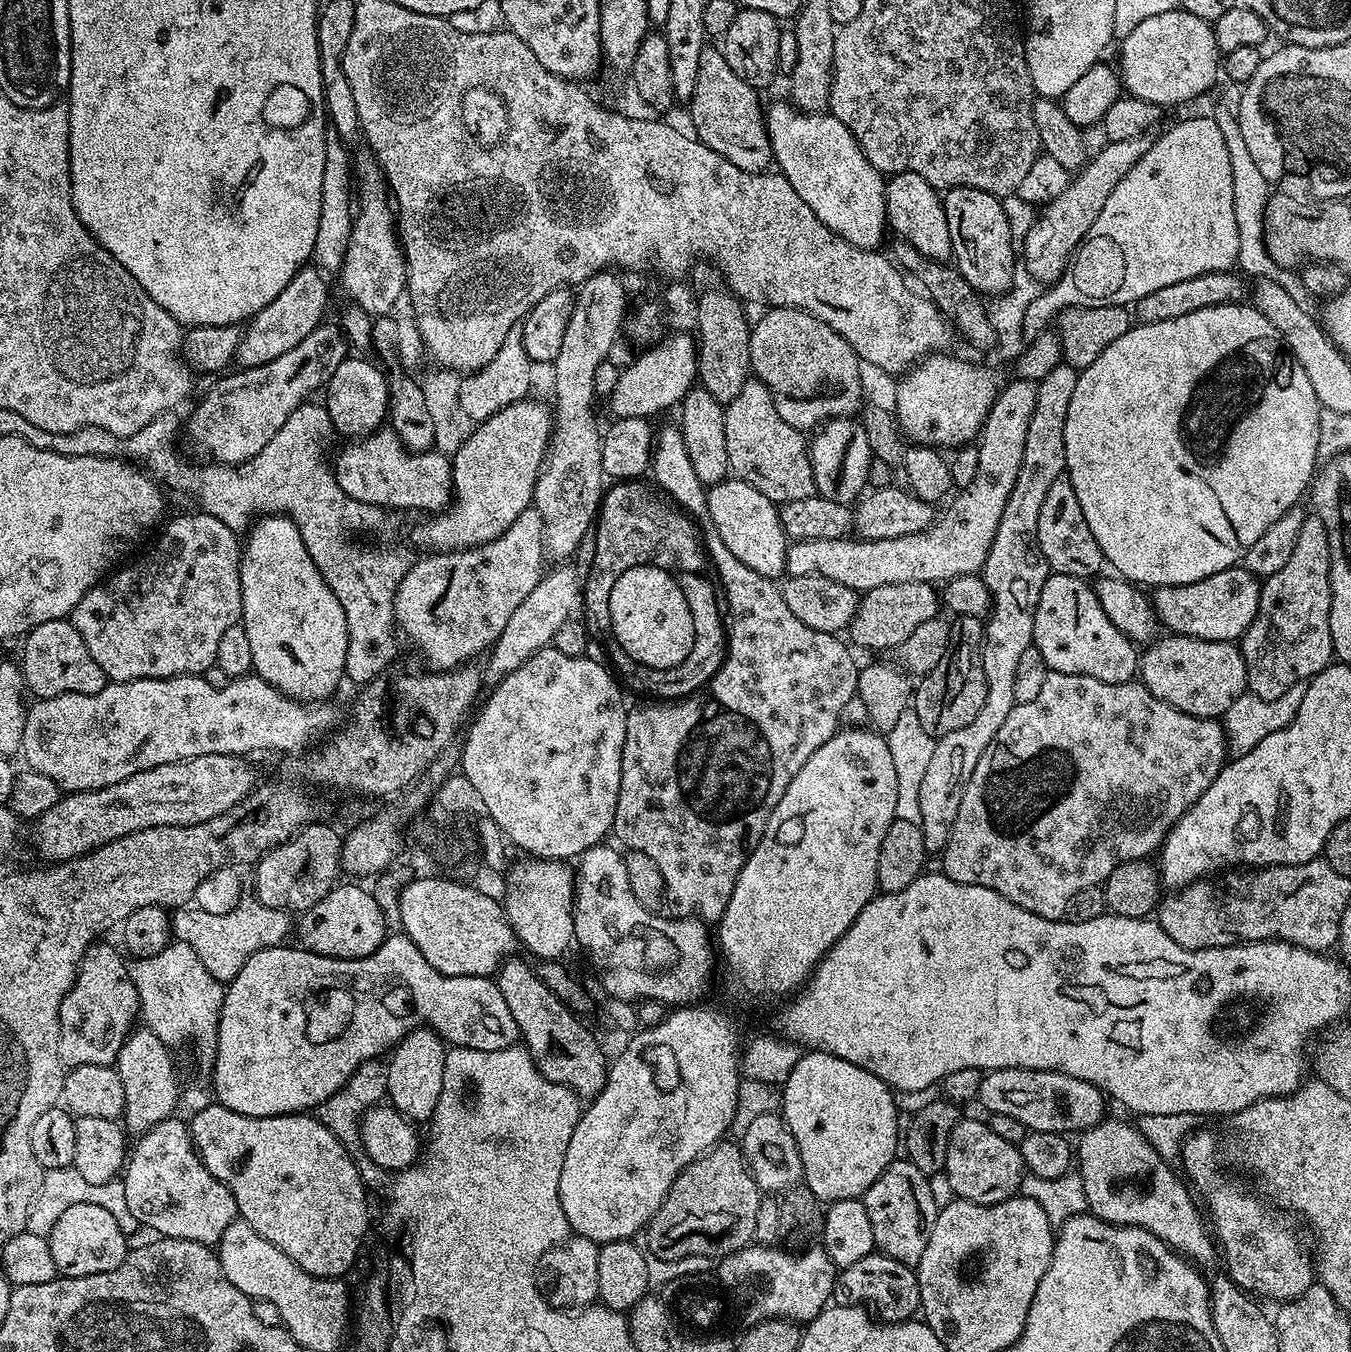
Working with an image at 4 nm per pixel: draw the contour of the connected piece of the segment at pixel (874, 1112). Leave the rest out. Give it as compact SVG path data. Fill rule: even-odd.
M808 1050L801 1055L782 1085L782 1115L800 1151L803 1183L821 1202L863 1197L864 1192L878 1182L882 1170L897 1159L902 1124L896 1121L898 1109L893 1089L874 1074L862 1070L862 1066L854 1066L854 1062L846 1062L829 1052Z

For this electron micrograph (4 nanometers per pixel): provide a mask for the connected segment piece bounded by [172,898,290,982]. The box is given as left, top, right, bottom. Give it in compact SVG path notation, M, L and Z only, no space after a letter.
M244 898L230 914L208 914L197 906L185 906L172 916L172 930L177 941L186 943L202 960L214 979L233 980L246 966L246 958L263 948L274 948L285 943L290 936L289 913L283 908L268 908L261 900Z

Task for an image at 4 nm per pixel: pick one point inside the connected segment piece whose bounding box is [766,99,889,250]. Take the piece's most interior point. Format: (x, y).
(820, 158)

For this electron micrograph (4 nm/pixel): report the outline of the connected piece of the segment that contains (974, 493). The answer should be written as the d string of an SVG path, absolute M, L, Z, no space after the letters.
M1012 378L1009 384L1007 381L1001 387L978 437L980 453L974 482L951 497L952 505L945 510L941 520L939 517L926 530L898 538L798 540L789 543L787 575L830 578L842 582L842 586L850 586L857 594L863 594L875 587L908 582L936 586L959 576L979 573L986 562L986 554L990 554L994 546L994 534L998 534L998 522L1002 522L1002 510L1006 510L1010 490L1014 490L1014 482L1018 482L1018 470L1022 470L1022 450L1026 450L1026 430L1030 430L1034 402L1038 402L1038 383L1035 380Z

